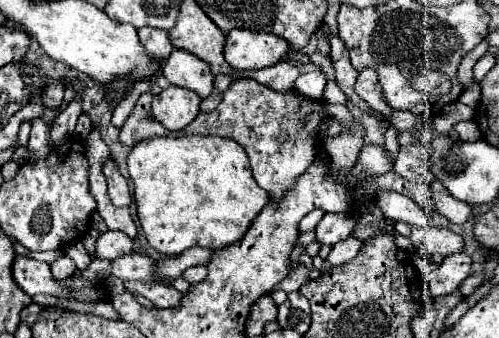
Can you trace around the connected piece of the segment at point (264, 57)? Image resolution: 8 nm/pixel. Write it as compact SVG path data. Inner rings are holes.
M246 29L226 35L224 57L234 69L262 69L280 63L290 45L272 33L254 33Z

